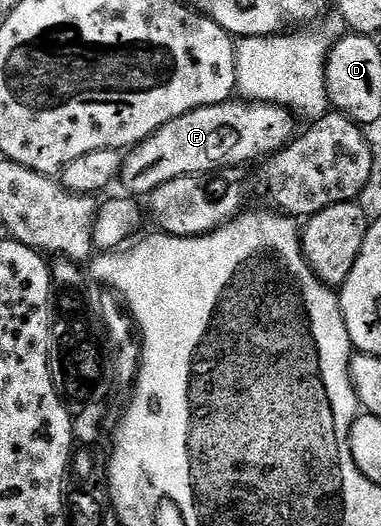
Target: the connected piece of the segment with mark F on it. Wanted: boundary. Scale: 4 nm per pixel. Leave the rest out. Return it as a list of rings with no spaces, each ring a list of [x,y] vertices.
[[[230,100],[219,105],[209,105],[203,108],[193,109],[169,121],[141,143],[138,143],[124,159],[120,179],[128,193],[135,196],[149,195],[154,189],[163,183],[183,176],[202,175],[215,172],[217,168],[239,166],[255,158],[260,159],[280,149],[292,141],[296,119],[285,107],[276,106],[268,102],[250,102],[247,100]]]

